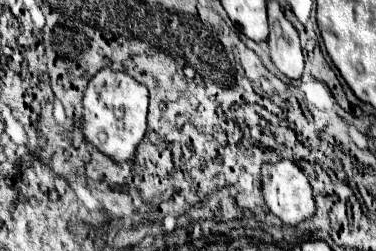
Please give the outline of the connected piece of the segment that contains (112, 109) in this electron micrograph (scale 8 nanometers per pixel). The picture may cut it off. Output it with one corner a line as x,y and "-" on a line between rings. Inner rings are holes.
101,69
89,83
83,95
81,131
87,143
111,157
115,163
129,163
137,157
137,147
147,135
149,93
147,87
127,73

